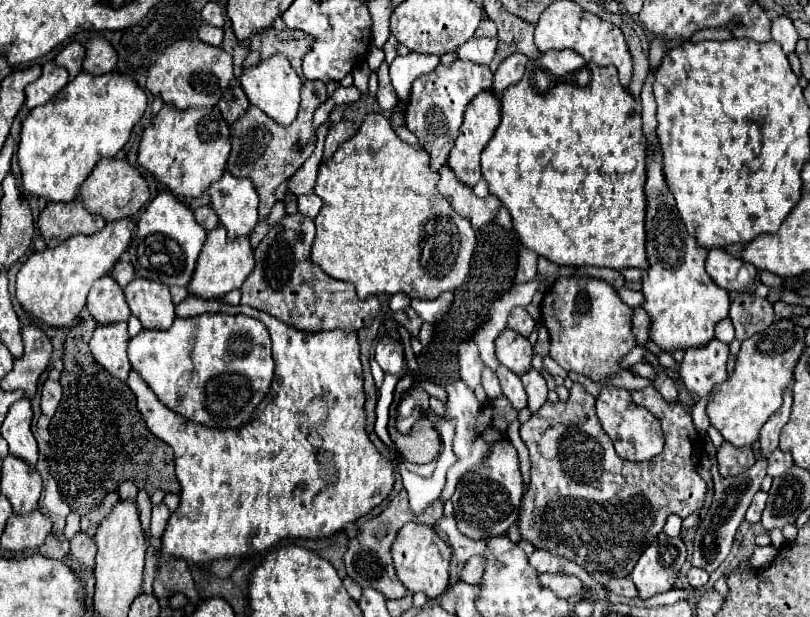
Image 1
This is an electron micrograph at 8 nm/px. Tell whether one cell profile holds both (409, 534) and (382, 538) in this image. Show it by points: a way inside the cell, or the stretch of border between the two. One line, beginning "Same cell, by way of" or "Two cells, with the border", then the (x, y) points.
Two cells, with the border (407, 591), (396, 575), (393, 557), (391, 556), (391, 546), (396, 540), (400, 529), (406, 523), (418, 522), (434, 526)

